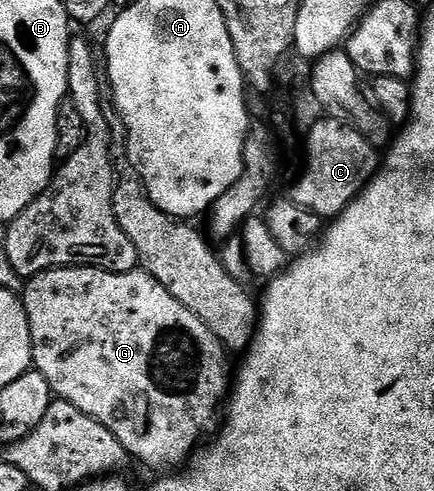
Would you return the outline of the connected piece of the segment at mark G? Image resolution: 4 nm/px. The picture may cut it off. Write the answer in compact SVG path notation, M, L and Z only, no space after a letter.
M67 265L65 267L55 267L29 278L29 280L25 282L20 296L22 299L22 306L26 308L26 314L28 315L28 327L30 328L30 338L32 339L32 355L34 356L32 365L38 374L40 374L40 376L48 383L51 394L59 401L72 403L72 407L76 407L80 411L84 411L84 415L96 419L96 423L104 423L104 427L108 427L108 431L112 431L112 435L116 435L116 439L120 439L123 450L125 450L133 460L135 457L140 464L147 465L150 469L162 469L158 471L174 471L179 467L185 466L195 450L203 444L204 438L202 438L202 436L204 436L210 428L212 428L211 430L215 428L214 412L216 412L217 409L219 412L219 410L223 408L224 398L228 393L228 373L226 377L226 356L228 356L228 353L224 346L218 342L216 335L212 335L208 331L208 327L204 327L204 323L200 323L200 319L196 319L196 315L192 315L192 311L188 311L188 307L184 307L184 303L180 303L180 299L172 299L172 295L168 295L168 291L164 291L164 287L160 287L160 283L156 283L156 279L152 279L152 275L148 275L141 267L128 271L127 273L109 273L103 269L93 269L91 265Z

